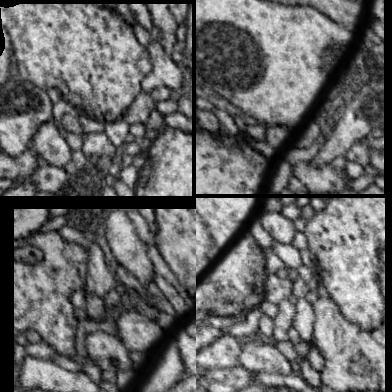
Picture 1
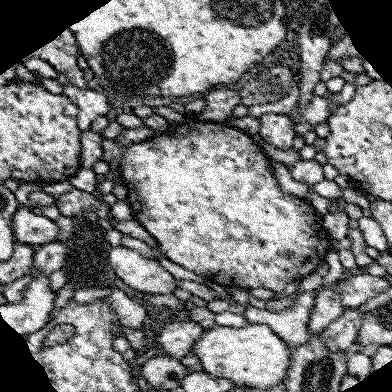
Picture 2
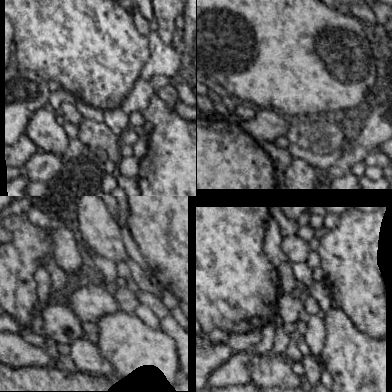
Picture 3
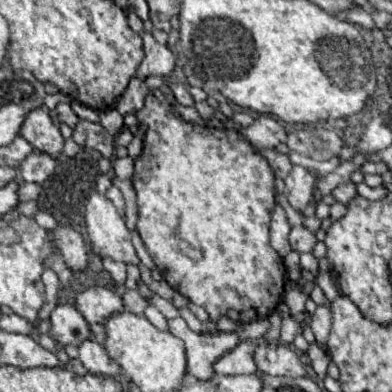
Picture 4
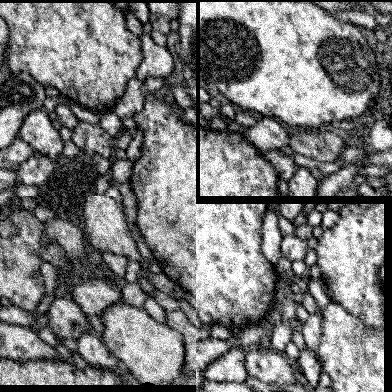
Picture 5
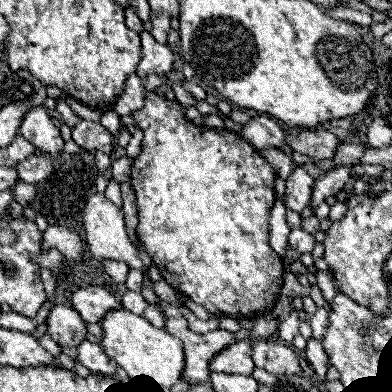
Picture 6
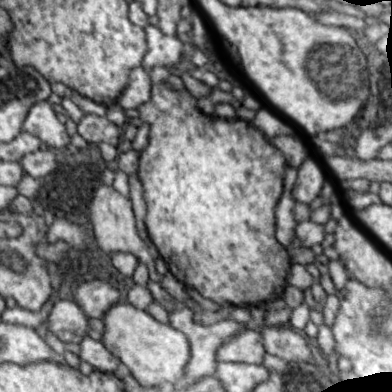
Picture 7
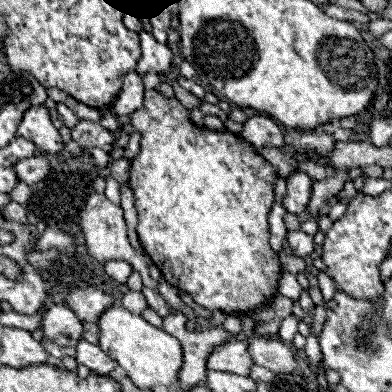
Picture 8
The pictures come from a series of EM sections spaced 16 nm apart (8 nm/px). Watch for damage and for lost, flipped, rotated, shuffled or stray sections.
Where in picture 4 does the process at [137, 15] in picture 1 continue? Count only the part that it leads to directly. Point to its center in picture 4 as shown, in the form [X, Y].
[136, 3]

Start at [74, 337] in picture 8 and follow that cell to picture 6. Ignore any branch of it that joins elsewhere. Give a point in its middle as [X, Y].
[65, 326]

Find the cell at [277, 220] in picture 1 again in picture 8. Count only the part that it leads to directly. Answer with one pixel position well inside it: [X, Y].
[302, 245]

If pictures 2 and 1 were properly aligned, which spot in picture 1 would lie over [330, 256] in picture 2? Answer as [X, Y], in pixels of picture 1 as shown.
[253, 312]

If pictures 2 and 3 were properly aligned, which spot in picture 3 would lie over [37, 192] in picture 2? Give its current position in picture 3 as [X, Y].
[71, 104]

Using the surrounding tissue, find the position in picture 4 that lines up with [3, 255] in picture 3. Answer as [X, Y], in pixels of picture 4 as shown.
[12, 257]

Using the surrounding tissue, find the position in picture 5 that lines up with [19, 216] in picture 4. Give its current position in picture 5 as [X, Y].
[18, 209]

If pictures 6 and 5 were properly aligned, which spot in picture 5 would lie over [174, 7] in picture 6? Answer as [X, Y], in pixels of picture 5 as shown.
[174, 9]

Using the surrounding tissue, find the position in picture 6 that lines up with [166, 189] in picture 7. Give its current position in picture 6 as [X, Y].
[158, 197]

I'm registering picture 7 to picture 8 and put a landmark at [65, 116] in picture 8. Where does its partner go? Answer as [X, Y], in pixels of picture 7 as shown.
[70, 111]

